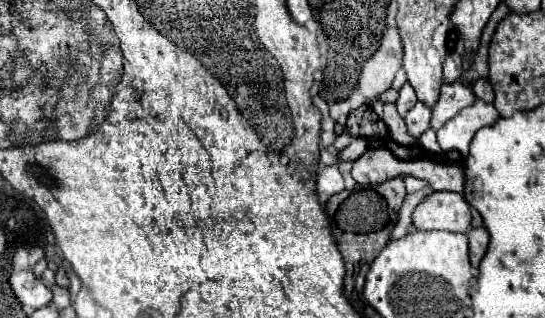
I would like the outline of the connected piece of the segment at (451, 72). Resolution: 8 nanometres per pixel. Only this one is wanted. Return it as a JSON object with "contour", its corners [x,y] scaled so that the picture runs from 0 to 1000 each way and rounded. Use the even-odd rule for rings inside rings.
{"contour":[[[829,164],[818,176],[818,195],[815,195],[815,252],[818,258],[833,258],[844,245],[851,220],[851,201],[848,201],[848,176],[840,164]]]}

